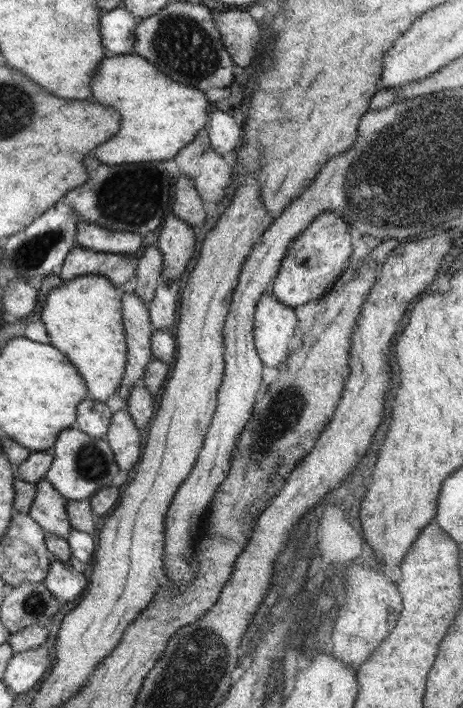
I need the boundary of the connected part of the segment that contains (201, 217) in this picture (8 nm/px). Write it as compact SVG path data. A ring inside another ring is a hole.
M180 175L174 188L173 213L191 227L198 229L206 219L205 202L194 186L194 182L186 175Z

